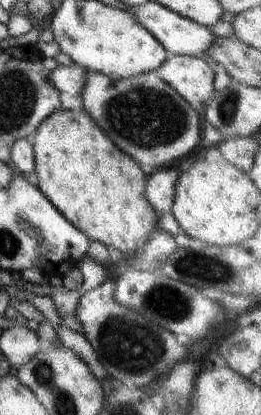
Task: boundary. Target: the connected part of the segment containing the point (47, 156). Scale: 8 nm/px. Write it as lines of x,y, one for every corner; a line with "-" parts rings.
83,108
74,111
60,109
51,113
37,128
32,146
37,189
75,229
85,233
89,241
111,245
125,257
141,253
151,233
158,227
159,218
159,214
145,197
147,175
143,175
139,165
131,157
115,147
115,143
99,129
99,125
89,117
87,111

